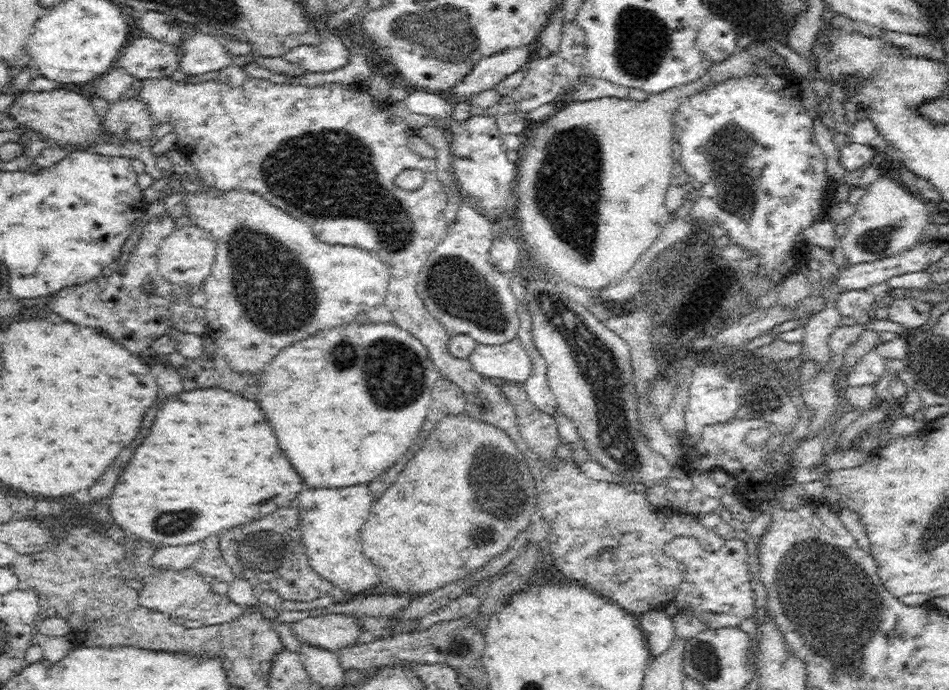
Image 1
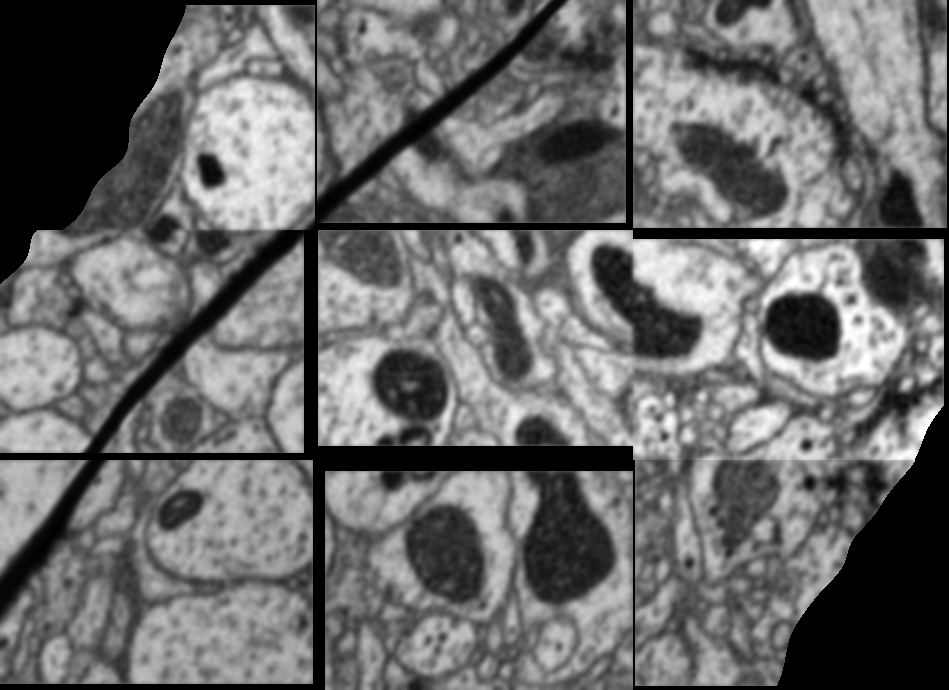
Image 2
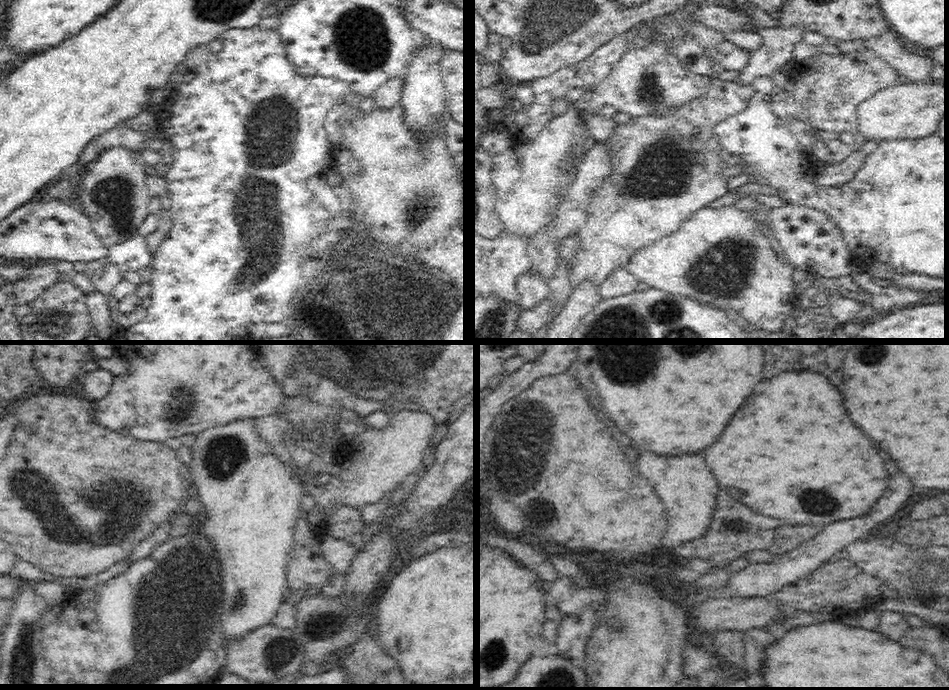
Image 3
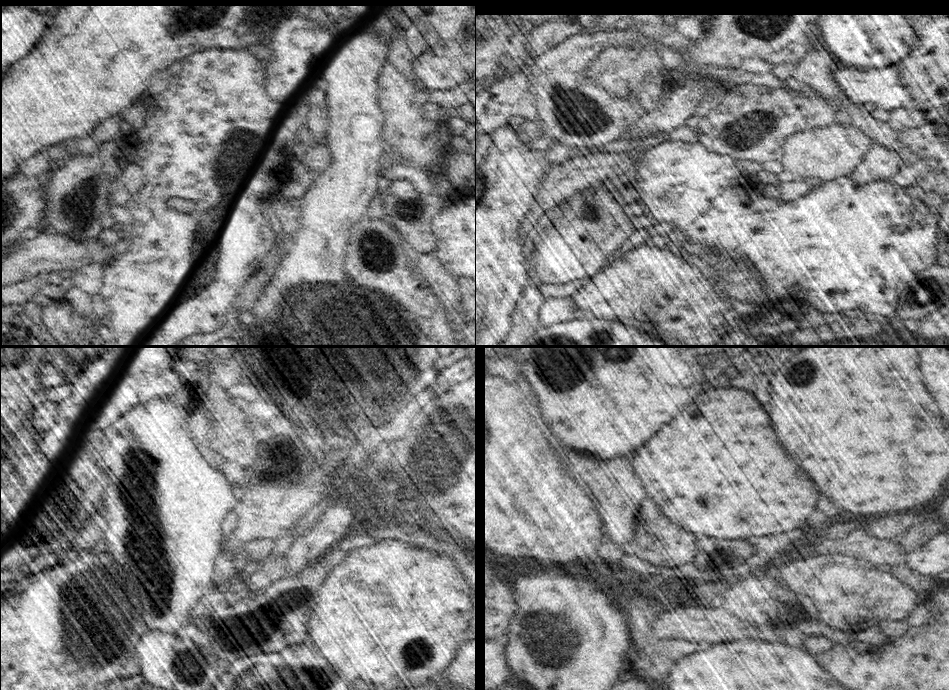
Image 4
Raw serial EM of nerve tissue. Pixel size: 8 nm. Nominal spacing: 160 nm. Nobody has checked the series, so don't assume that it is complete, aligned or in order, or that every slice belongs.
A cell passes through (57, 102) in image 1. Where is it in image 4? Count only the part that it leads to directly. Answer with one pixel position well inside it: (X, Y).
(831, 152)

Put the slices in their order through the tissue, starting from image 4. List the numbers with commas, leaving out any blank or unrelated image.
4, 3, 2, 1

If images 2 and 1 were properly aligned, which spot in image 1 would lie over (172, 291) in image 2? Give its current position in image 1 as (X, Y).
(402, 657)

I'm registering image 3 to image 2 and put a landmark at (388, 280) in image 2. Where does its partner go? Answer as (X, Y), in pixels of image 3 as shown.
(542, 419)

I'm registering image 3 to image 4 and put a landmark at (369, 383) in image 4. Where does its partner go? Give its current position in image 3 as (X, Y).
(440, 371)

